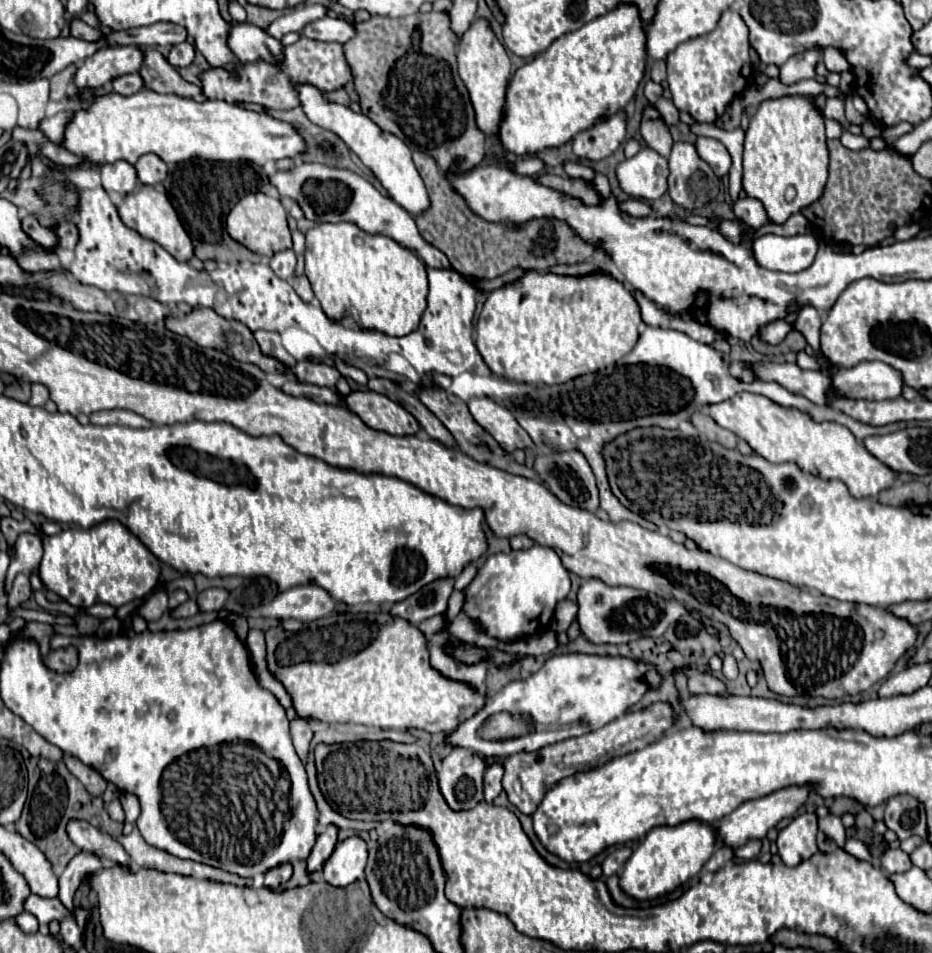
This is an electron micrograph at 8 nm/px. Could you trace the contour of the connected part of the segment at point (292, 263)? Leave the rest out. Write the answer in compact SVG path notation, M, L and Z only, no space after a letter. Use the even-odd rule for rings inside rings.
M286 249L286 251L276 253L270 259L270 267L272 267L272 271L280 279L290 279L294 275L294 269L296 269L296 255L294 255L294 251L292 249Z

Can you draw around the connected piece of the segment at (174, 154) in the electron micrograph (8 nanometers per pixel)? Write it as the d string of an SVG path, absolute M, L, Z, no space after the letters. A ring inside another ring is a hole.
M140 91L130 97L110 93L94 99L88 109L76 111L64 133L64 149L82 155L92 165L114 163L118 159L134 165L142 155L154 153L168 166L198 157L224 163L246 161L257 168L286 157L296 159L306 153L306 141L294 125L240 105L218 99L198 103L178 95Z

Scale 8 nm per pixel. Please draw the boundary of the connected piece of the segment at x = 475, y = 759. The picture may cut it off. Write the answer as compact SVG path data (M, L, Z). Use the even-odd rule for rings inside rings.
M454 747L452 753L442 761L438 783L446 803L454 811L472 809L476 807L476 803L484 799L482 793L484 769L486 769L484 759L478 753L462 747Z

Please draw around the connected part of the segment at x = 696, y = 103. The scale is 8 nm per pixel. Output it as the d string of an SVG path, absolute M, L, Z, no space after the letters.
M726 9L714 31L694 37L676 47L666 59L668 87L678 111L690 113L694 121L716 123L730 103L746 91L744 77L752 75L748 27L736 9Z

